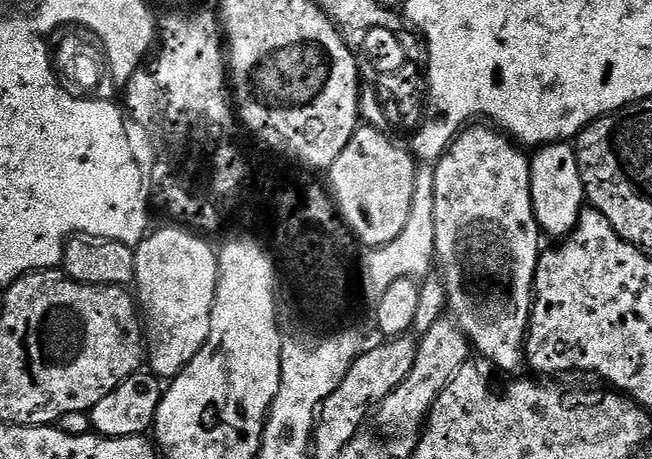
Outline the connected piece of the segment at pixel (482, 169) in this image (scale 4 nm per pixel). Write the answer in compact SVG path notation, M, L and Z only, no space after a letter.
M476 122L453 140L444 155L435 161L434 246L435 263L448 290L447 311L457 328L468 337L469 345L493 369L512 372L526 360L524 341L528 339L528 320L536 283L536 267L542 251L542 233L534 214L530 194L529 153L517 146L495 126Z

